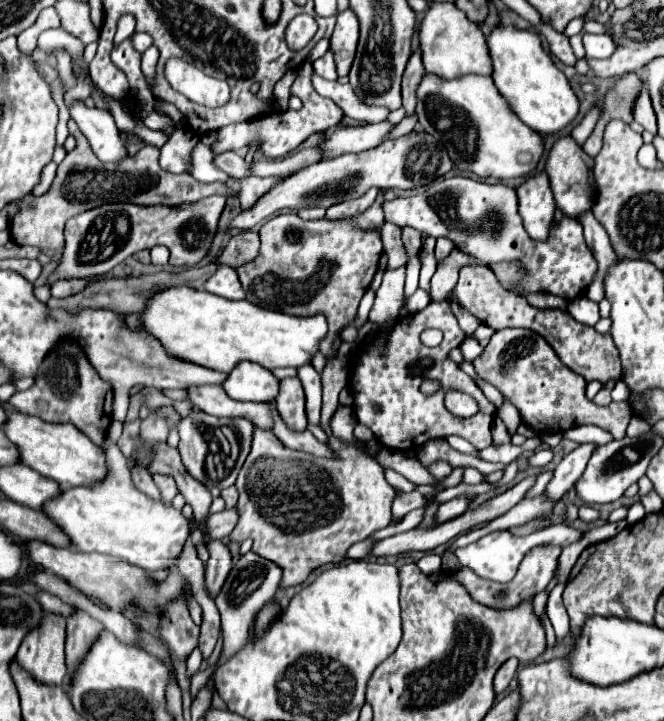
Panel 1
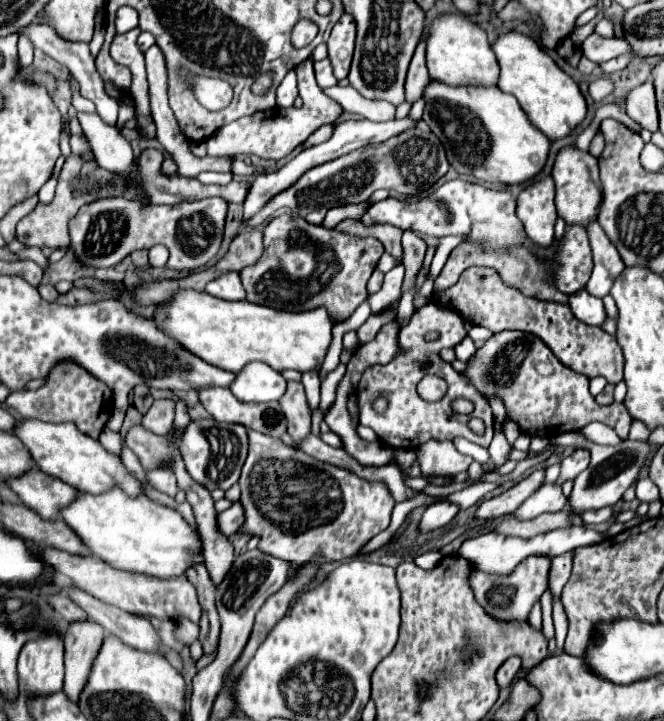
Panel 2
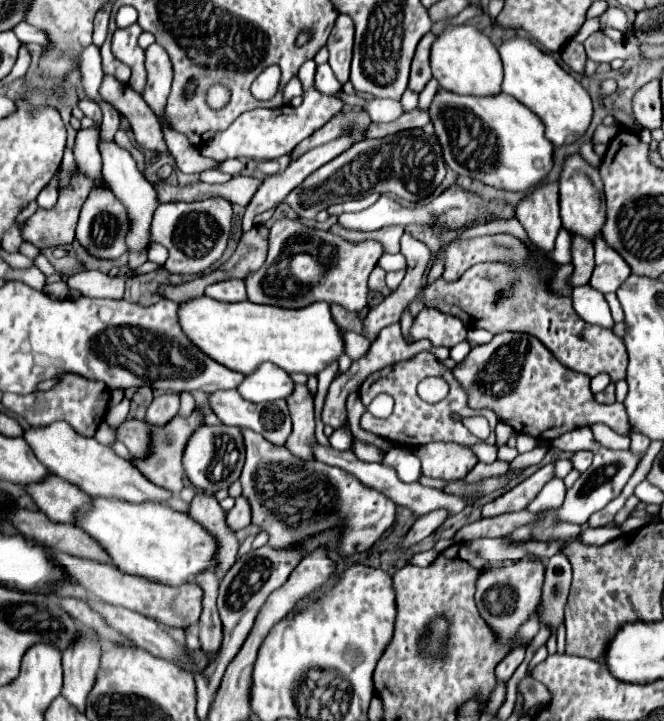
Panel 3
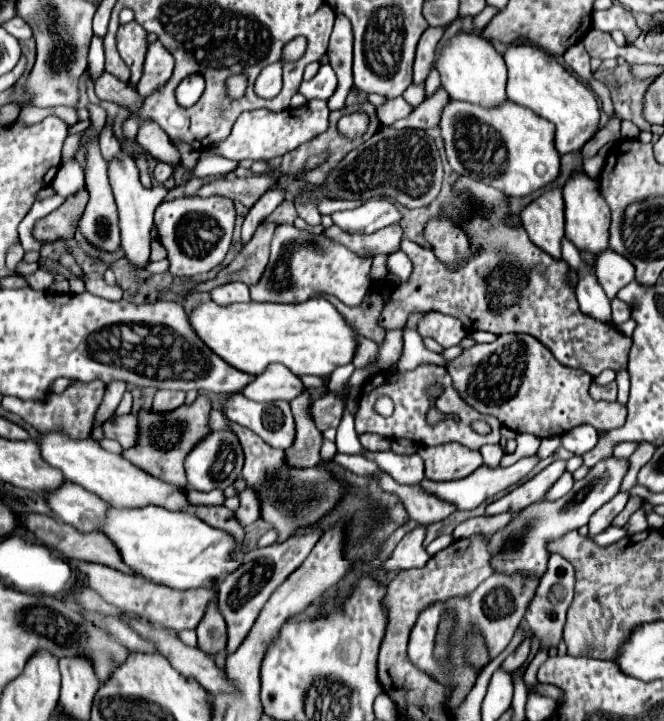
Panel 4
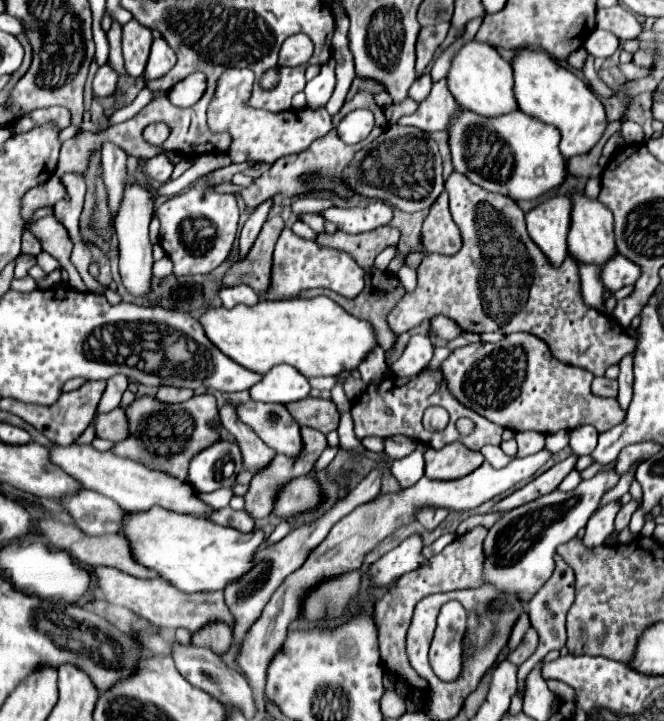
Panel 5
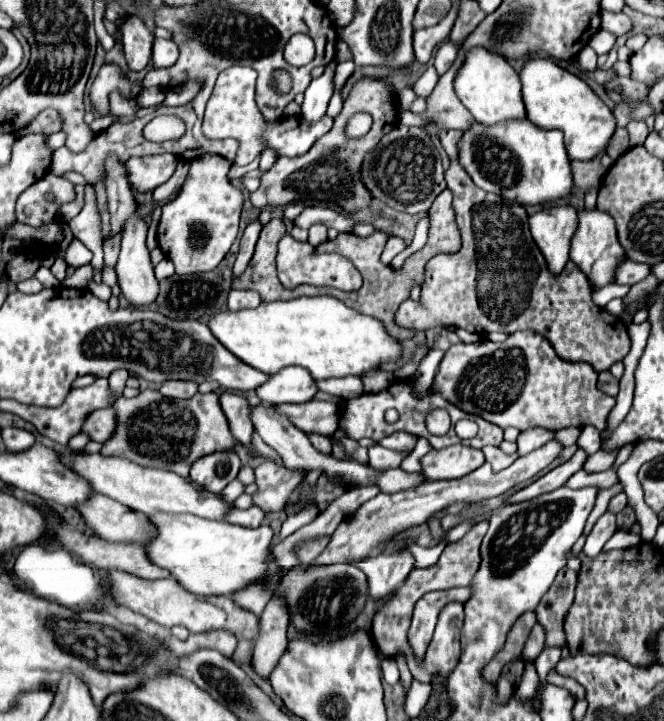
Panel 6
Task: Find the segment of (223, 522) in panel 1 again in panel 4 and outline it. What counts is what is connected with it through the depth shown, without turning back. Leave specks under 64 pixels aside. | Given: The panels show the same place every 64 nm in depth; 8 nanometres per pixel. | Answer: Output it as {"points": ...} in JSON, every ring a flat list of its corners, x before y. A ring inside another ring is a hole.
{"points":[[246,488,238,496,240,498,240,508,236,510,236,518,244,526,248,526,248,524,252,524,260,518,260,500,254,492,256,492,254,488]]}

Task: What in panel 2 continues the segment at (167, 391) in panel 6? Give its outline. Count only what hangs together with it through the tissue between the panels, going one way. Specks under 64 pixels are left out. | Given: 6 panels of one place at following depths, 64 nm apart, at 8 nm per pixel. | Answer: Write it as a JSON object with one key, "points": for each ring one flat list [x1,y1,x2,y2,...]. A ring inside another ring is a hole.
{"points":[[154,400,150,410,144,414,142,426,154,434,166,436,174,422,174,408,176,408,174,400]]}

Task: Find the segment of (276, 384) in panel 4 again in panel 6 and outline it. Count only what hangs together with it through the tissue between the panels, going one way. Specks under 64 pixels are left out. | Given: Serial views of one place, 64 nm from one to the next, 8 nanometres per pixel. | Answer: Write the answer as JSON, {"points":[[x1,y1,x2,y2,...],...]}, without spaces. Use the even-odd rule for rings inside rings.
{"points":[[296,366,282,368,256,390,256,394,264,404,286,404,286,402,300,404,312,400,316,392,318,386,312,374,306,368,296,368]]}

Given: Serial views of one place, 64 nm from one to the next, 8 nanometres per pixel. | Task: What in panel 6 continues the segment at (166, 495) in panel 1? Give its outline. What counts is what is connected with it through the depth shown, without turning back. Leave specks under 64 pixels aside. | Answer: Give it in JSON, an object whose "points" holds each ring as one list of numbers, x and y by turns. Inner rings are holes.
{"points":[[142,390,134,398,120,396,114,406,116,410,116,430,112,438,108,438,102,444,100,454,104,456,122,456,128,458,140,466,164,466,180,476,188,476,190,466,200,458,208,456,212,452,224,450,224,448,236,448,236,440,232,436,232,430,228,428,228,422,224,420,224,412,218,402,218,394,208,392,200,394,196,392,188,400,168,400,166,396,160,396,158,390],[142,422,164,422,160,424,160,438,152,440,150,432,146,428,140,428]]}

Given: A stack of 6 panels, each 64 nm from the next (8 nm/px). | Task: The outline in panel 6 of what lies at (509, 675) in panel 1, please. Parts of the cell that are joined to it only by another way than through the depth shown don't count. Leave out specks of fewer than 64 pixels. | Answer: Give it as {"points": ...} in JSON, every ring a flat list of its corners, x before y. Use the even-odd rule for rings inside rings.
{"points":[[536,624,530,632,530,636,528,636,522,658,524,660,536,660,536,656,544,650,544,646,546,646,546,630,544,630,542,624]]}

